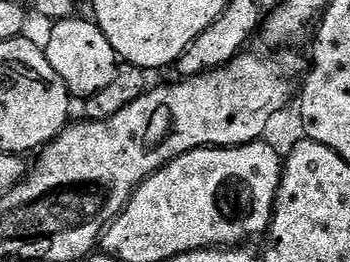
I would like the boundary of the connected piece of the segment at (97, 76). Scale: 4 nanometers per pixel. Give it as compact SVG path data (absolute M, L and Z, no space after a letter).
M79 17L58 19L52 25L55 27L47 34L45 49L49 64L53 64L53 72L57 72L57 76L65 80L65 88L71 93L72 99L86 100L101 92L101 88L113 84L113 76L117 76L121 59L99 25L90 17Z

